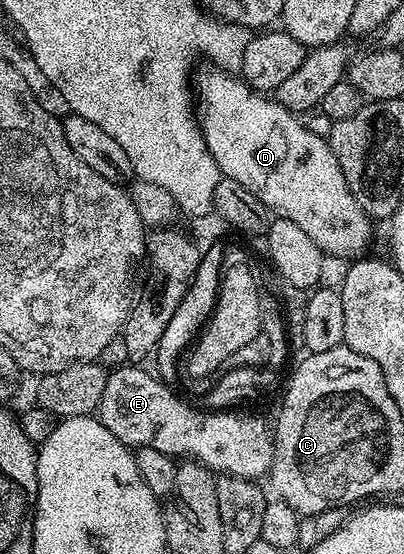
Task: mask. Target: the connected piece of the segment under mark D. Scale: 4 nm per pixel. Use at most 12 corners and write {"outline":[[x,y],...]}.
{"outline":[[227,71],[195,79],[224,178],[324,254],[374,224],[322,136]]}

